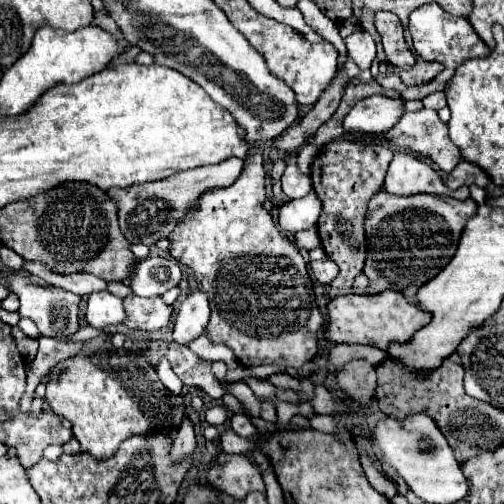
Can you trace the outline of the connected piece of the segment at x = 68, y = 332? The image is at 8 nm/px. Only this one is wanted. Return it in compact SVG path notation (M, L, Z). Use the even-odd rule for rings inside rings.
M12 278L10 280L10 288L12 292L20 298L20 316L22 318L30 318L38 330L40 336L52 336L52 338L60 338L66 340L64 336L72 336L80 324L78 324L78 302L80 296L70 294L62 288L42 288L42 286L34 286L32 282L26 282L24 278Z

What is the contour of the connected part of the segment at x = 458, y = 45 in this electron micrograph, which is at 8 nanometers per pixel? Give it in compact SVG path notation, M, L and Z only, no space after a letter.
M434 2L424 4L422 8L418 8L410 14L408 30L410 30L412 44L414 44L414 50L418 52L418 56L422 56L428 62L440 62L446 68L458 68L466 60L480 58L490 52L490 48L478 38L478 34L474 34L470 22L466 22L466 18L450 16Z

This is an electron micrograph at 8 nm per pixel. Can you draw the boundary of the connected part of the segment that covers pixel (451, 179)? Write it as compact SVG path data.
M462 160L450 174L448 174L448 180L446 180L446 186L450 190L456 190L460 186L480 186L480 188L486 188L490 184L490 178L488 174L480 168L480 166L474 166L466 160Z

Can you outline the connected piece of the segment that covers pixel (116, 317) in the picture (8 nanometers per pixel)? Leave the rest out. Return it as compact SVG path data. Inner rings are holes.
M94 292L88 298L86 320L92 328L106 328L112 324L120 324L126 318L122 300L112 296L110 292Z

